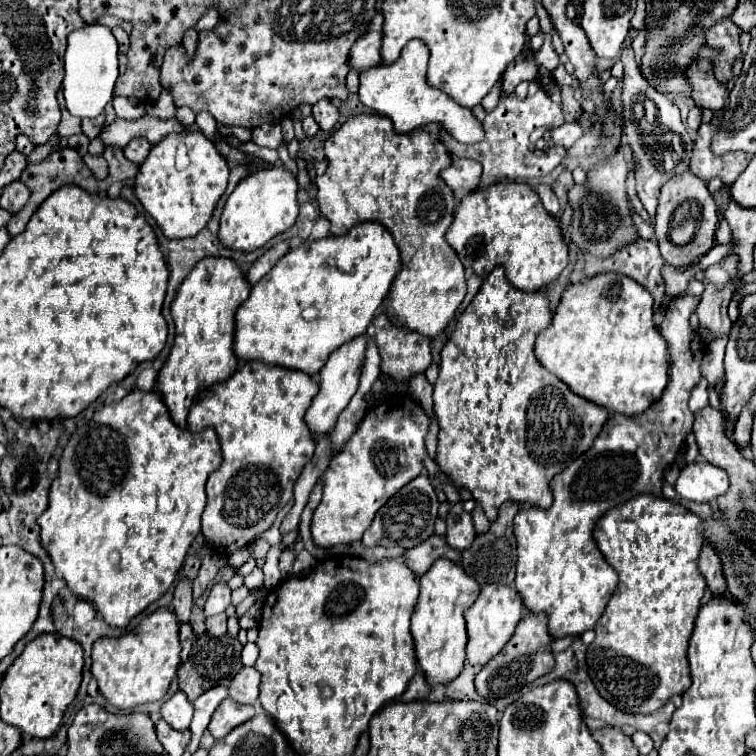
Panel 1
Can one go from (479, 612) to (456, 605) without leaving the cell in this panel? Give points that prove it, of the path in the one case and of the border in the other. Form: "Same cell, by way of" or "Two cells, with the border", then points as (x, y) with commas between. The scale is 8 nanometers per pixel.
Two cells, with the border (465, 662), (467, 655), (465, 612), (478, 598), (481, 586)

